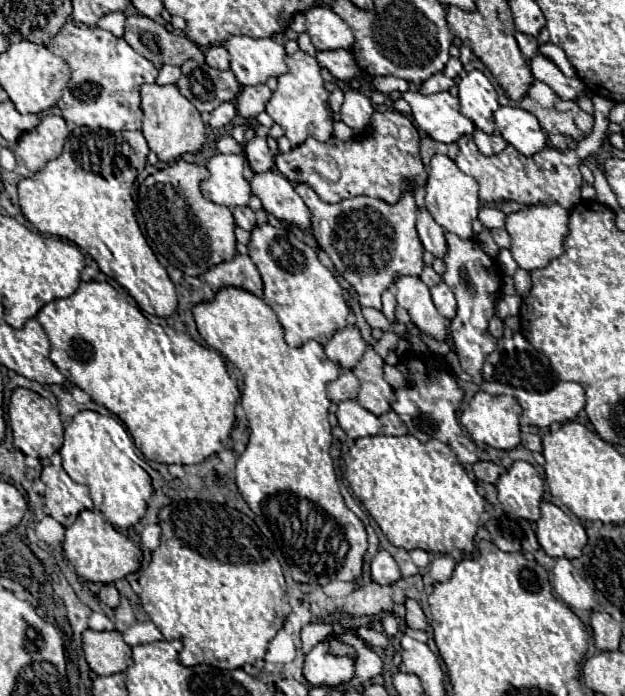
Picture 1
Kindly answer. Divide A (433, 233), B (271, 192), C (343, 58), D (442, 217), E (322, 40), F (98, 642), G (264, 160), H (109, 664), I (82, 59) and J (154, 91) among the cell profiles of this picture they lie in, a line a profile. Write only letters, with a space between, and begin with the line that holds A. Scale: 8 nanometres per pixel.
A
B
C
D
E
F H
G
I
J

